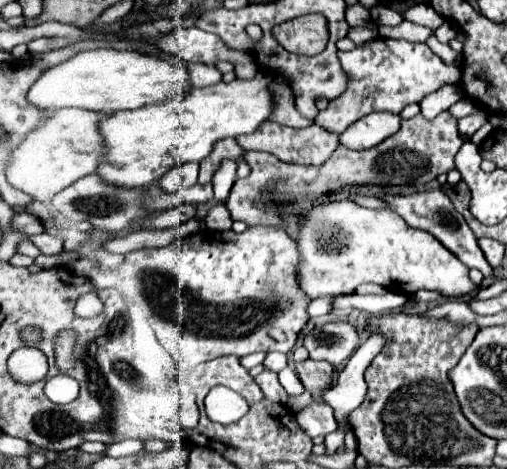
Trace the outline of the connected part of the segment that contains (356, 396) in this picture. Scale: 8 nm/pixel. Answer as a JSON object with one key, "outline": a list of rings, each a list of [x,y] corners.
{"outline":[[[369,336],[349,358],[347,366],[339,374],[337,386],[331,386],[331,390],[323,392],[323,400],[335,410],[335,418],[339,422],[347,422],[347,416],[351,410],[355,410],[367,392],[367,384],[363,380],[363,372],[369,366],[369,362],[375,358],[375,354],[385,344],[385,338],[381,336]]]}

